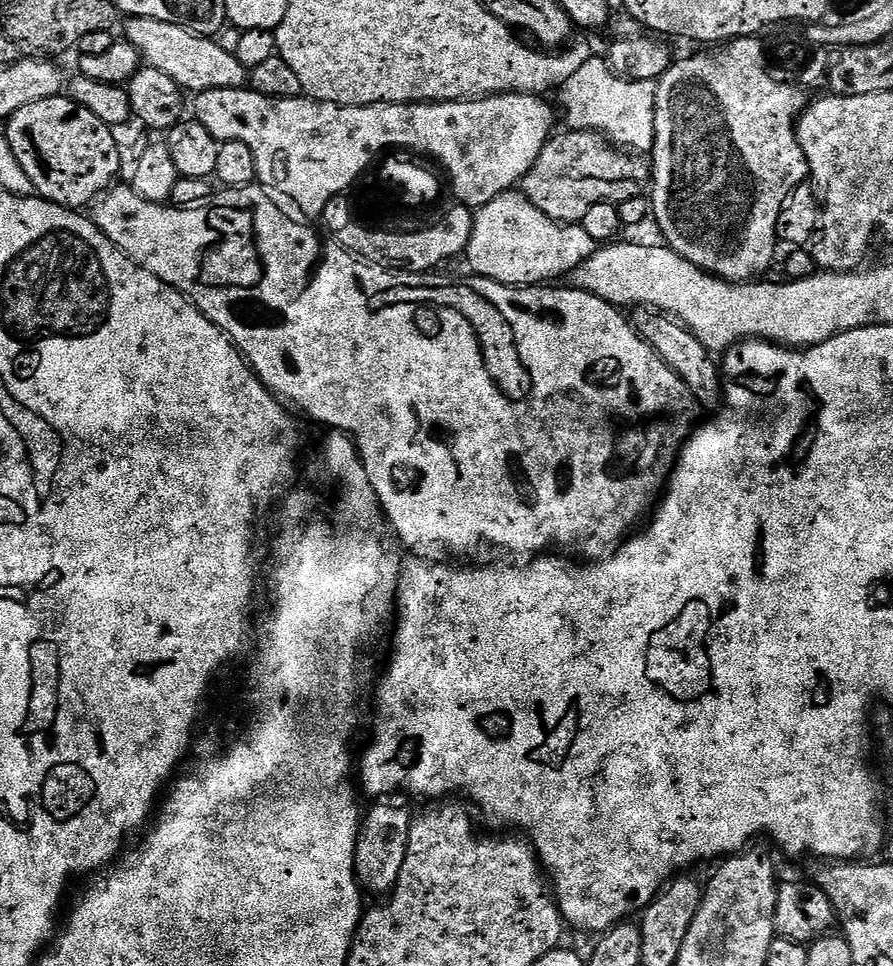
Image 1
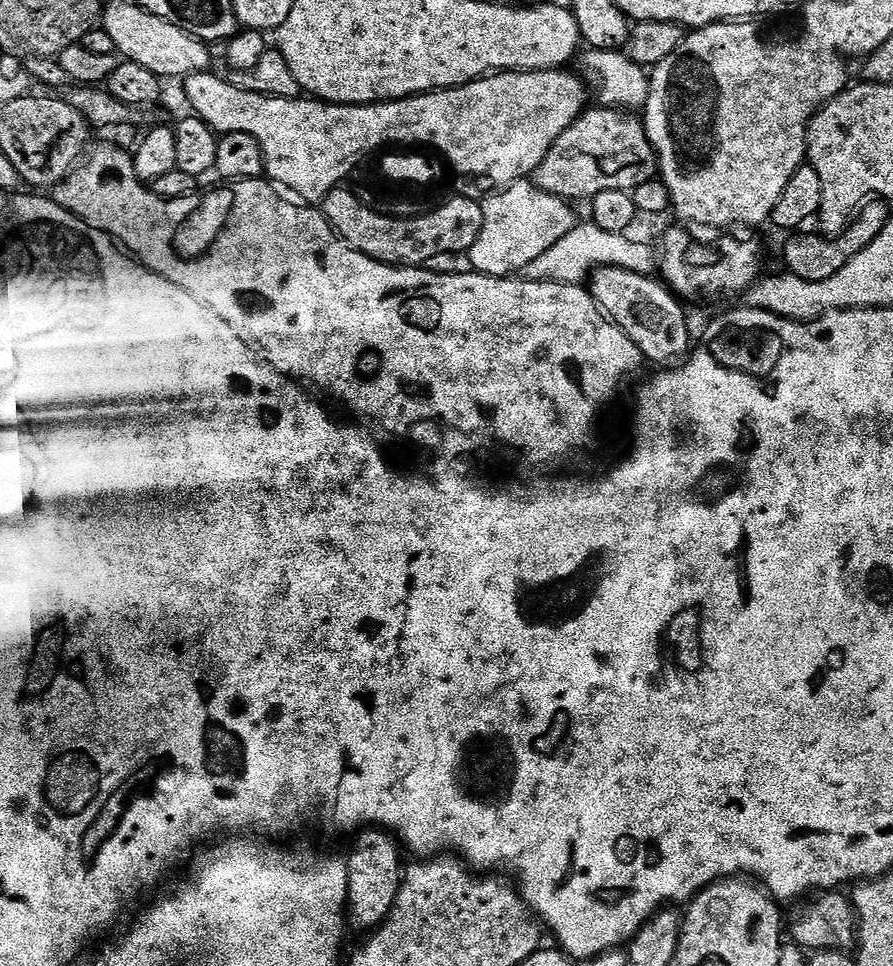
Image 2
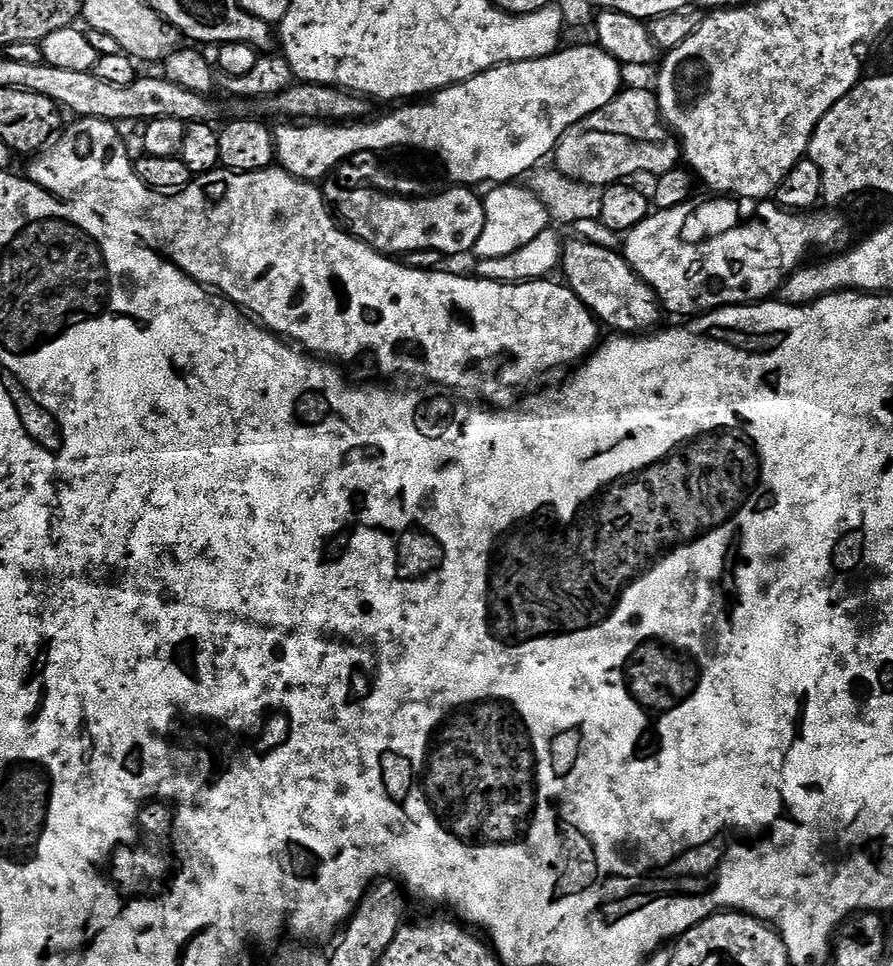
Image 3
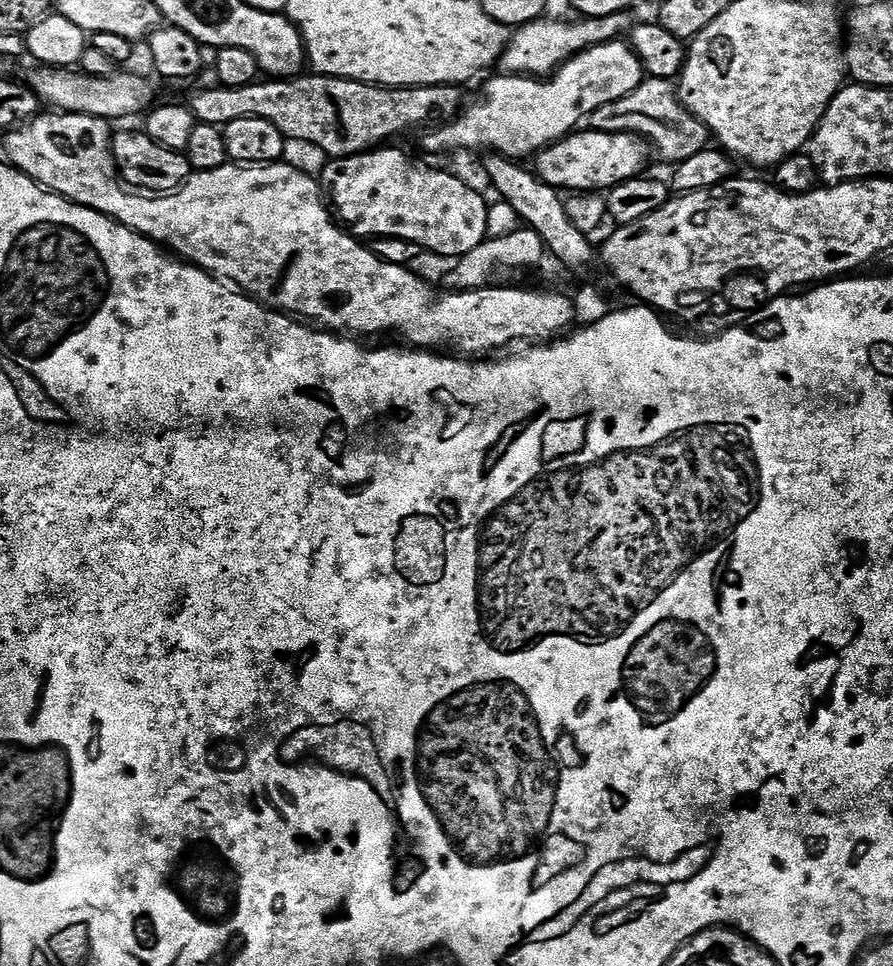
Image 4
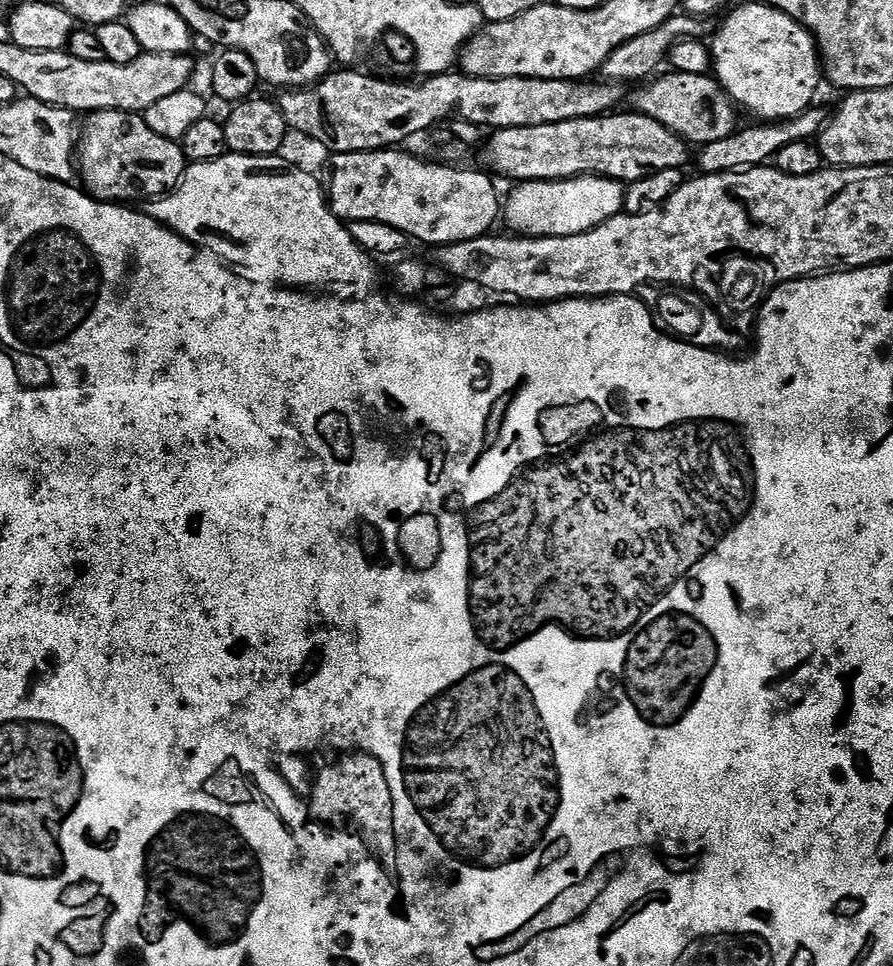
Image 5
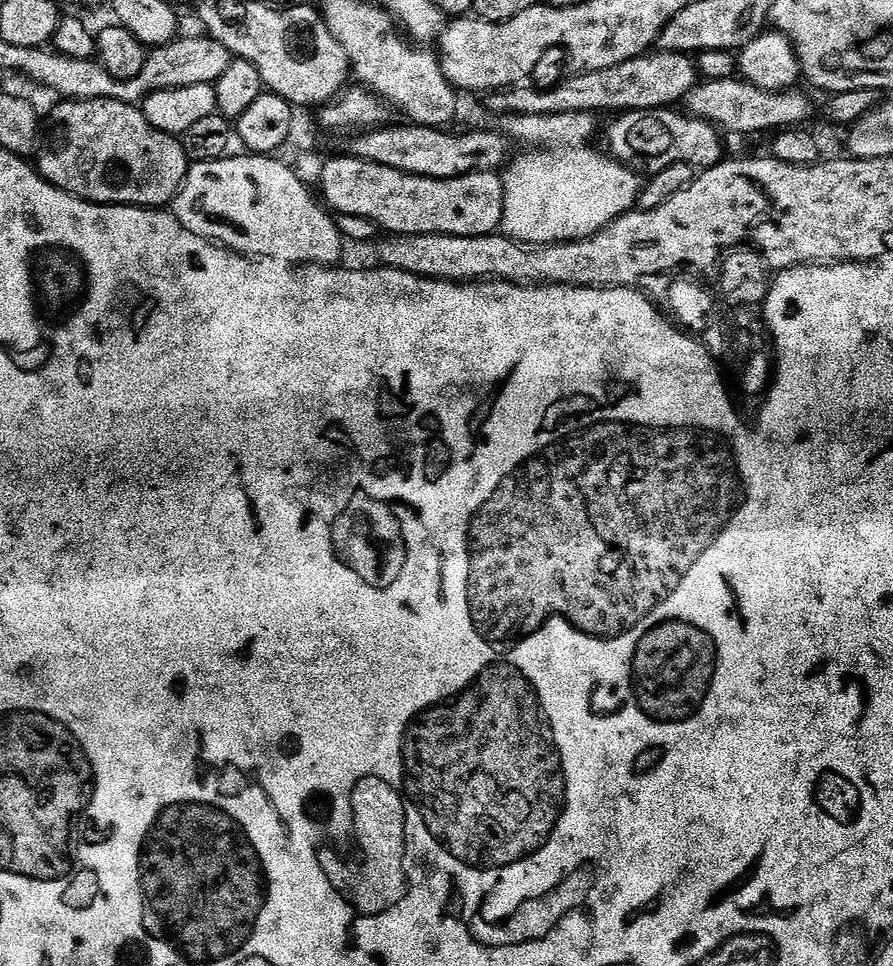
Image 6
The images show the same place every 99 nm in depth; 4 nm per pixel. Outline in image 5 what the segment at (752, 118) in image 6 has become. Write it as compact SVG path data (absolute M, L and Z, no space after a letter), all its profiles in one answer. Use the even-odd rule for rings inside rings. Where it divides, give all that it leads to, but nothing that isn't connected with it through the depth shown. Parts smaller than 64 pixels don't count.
M675 70L669 73L669 76L661 75L644 86L649 88L642 89L633 98L631 107L643 116L662 122L662 126L666 126L692 146L719 142L737 130L737 105L733 104L724 87L711 75L699 76Z

